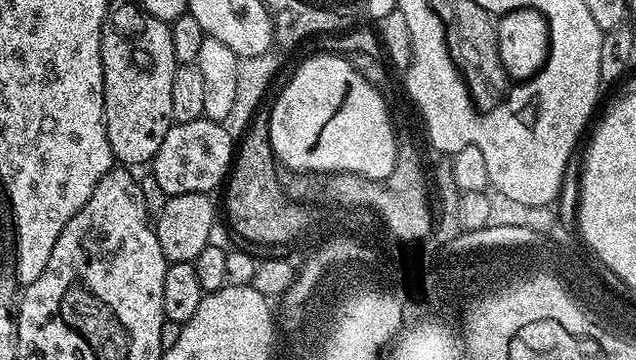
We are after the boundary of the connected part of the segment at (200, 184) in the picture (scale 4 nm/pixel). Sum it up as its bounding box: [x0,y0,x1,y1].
[153,118,237,197]

